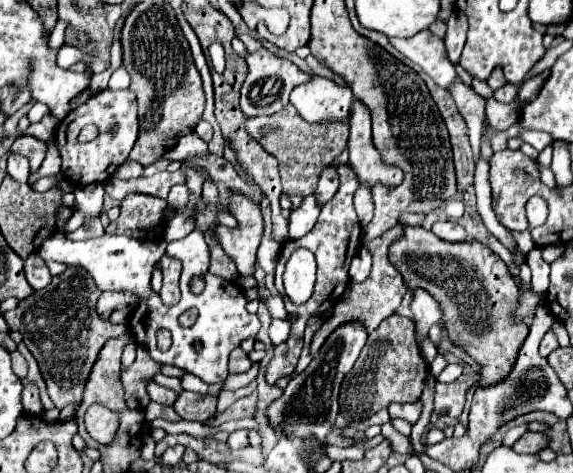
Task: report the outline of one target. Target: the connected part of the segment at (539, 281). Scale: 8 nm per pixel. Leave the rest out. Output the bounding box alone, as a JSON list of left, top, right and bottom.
[526,247,550,291]

